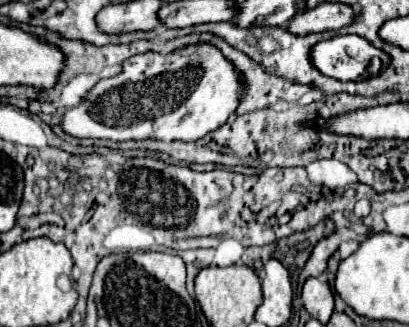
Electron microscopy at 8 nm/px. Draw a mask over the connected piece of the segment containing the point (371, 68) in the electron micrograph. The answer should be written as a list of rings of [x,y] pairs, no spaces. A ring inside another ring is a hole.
[[[350,34],[350,36],[334,36],[330,40],[316,44],[316,48],[312,50],[312,62],[326,76],[332,76],[332,78],[338,78],[338,80],[358,82],[358,80],[366,80],[370,76],[378,76],[380,72],[384,72],[390,66],[390,56],[384,50],[372,46],[362,36]]]

